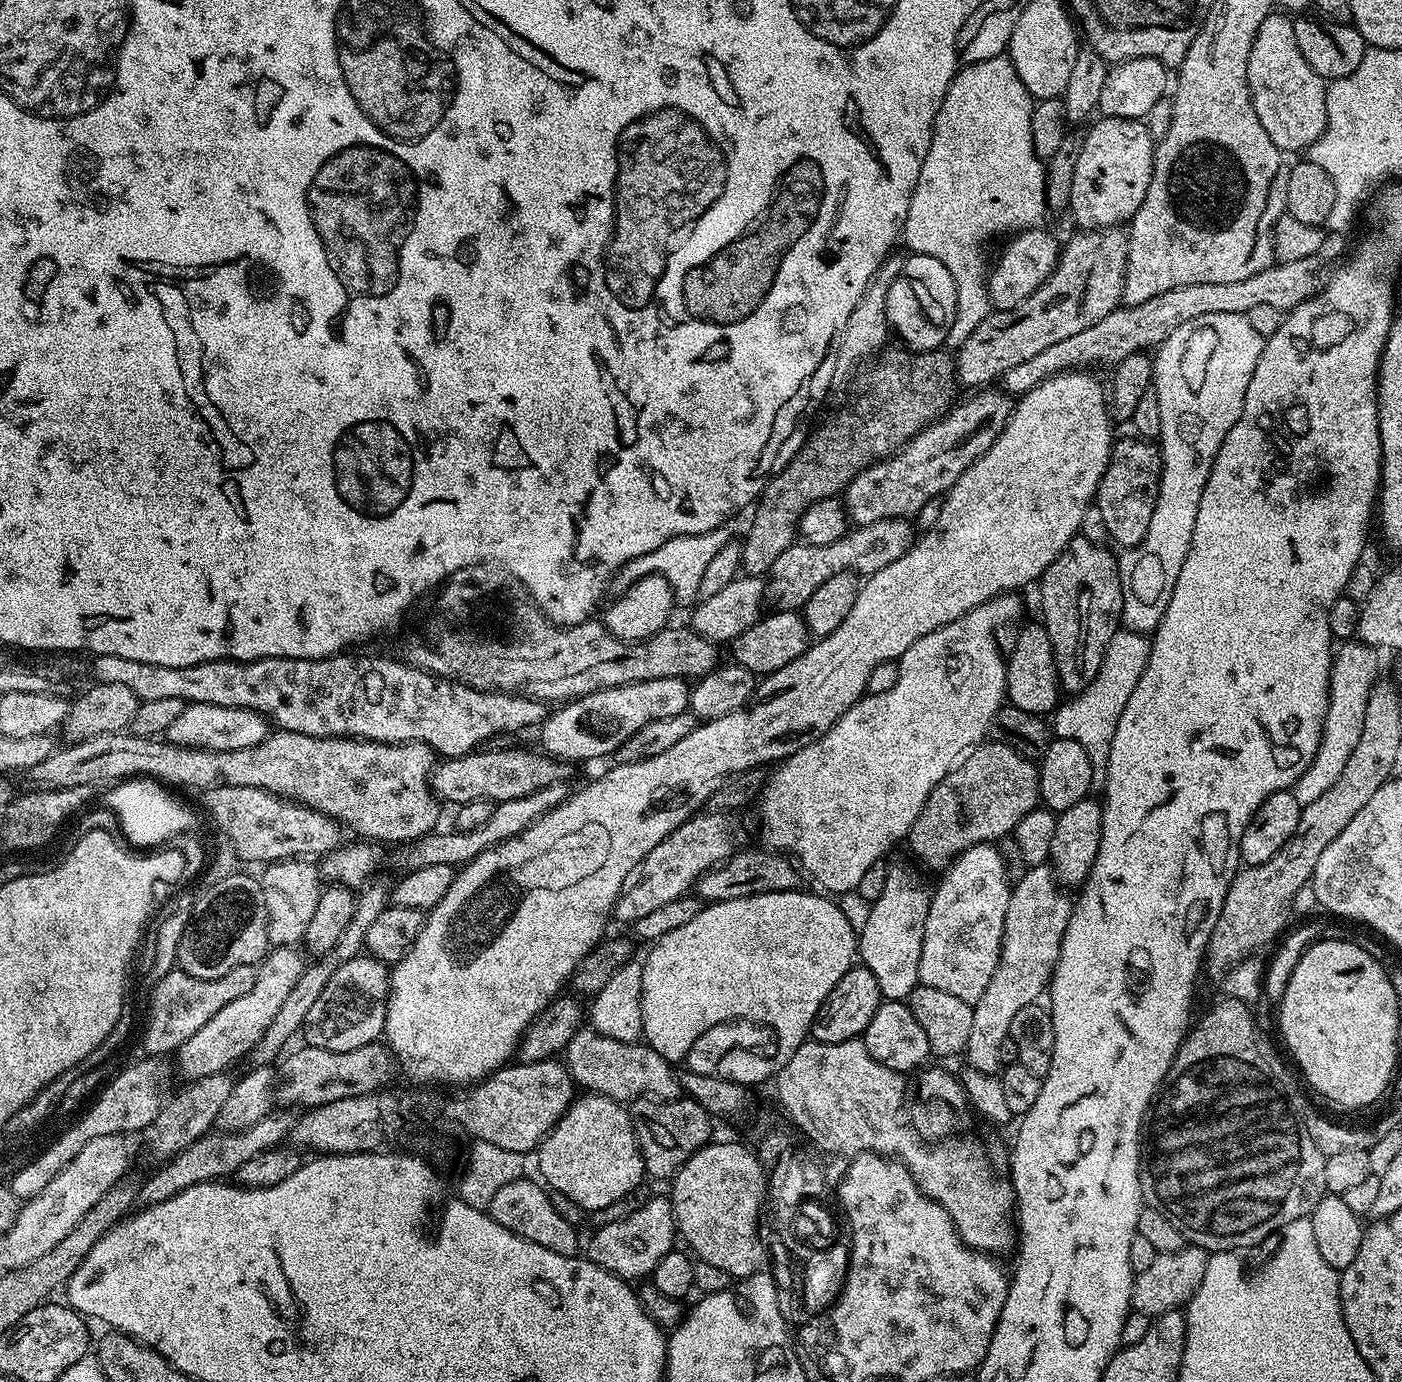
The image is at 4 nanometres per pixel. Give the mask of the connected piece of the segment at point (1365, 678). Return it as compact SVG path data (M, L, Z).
M1344 642L1335 649L1322 742L1318 746L1318 754L1314 754L1314 762L1310 762L1308 769L1296 779L1290 789L1301 806L1314 802L1314 798L1319 798L1321 794L1326 794L1326 790L1330 790L1330 786L1338 782L1338 774L1342 774L1350 754L1354 754L1354 746L1358 746L1358 738L1362 735L1366 704L1372 687L1381 675L1379 655L1381 653L1373 645L1359 642Z

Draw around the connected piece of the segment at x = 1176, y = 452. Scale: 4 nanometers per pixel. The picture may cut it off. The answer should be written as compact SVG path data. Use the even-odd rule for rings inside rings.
M1245 313L1238 314L1202 314L1202 318L1194 318L1189 324L1178 326L1174 334L1170 334L1159 344L1154 352L1154 387L1158 394L1158 414L1162 422L1162 430L1158 437L1158 447L1160 450L1160 489L1158 498L1154 506L1154 514L1150 518L1150 526L1146 530L1144 540L1134 548L1123 549L1119 553L1120 561L1120 581L1122 582L1122 598L1124 599L1124 615L1122 624L1125 628L1130 628L1134 632L1151 634L1155 632L1157 626L1162 622L1162 614L1166 614L1166 606L1170 602L1170 594L1174 594L1174 582L1178 582L1178 573L1182 571L1182 562L1186 562L1186 554L1190 550L1190 538L1194 538L1194 518L1198 518L1198 502L1202 502L1202 490L1210 478L1210 470L1214 466L1214 458L1226 438L1230 434L1230 426L1238 422L1242 414L1242 406L1246 398L1246 390L1250 386L1250 378L1254 378L1254 366L1258 366L1258 358L1264 349L1265 337L1259 336L1251 328Z

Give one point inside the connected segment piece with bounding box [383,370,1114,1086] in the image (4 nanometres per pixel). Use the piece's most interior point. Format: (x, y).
(493, 953)

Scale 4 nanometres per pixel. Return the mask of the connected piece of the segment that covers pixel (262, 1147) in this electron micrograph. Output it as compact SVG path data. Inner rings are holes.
M274 1110L261 1122L242 1132L228 1133L223 1130L214 1130L206 1133L186 1147L184 1151L180 1151L171 1160L163 1163L150 1178L144 1178L141 1181L139 1192L136 1195L137 1205L152 1207L158 1202L168 1201L174 1194L192 1185L209 1183L235 1175L237 1168L242 1166L247 1159L281 1145L289 1137L295 1121L295 1117L289 1111Z

